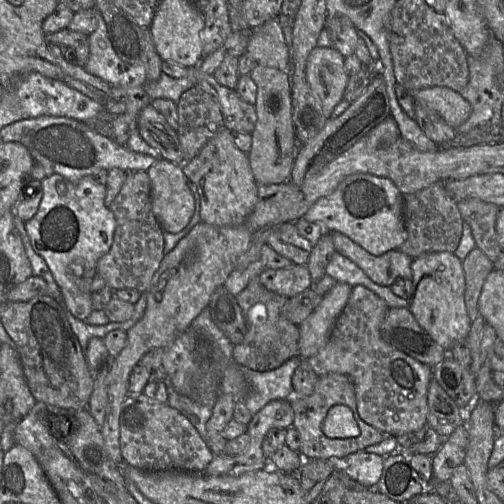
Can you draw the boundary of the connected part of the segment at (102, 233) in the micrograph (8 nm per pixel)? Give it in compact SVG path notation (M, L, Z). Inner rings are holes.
M53 174L41 182L42 199L37 213L25 222L26 232L32 248L45 260L50 269L68 310L79 320L85 321L93 311L90 287L97 273L97 262L111 248L116 226L111 209L105 205L107 187L97 183L92 176L84 177L78 182L70 182L59 174ZM59 183L65 183L66 191L64 195L58 193L57 186Z

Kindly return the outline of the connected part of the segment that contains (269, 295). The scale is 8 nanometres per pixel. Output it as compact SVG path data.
M257 276L236 296L236 299L247 326L242 343L233 347L232 355L237 364L254 371L265 372L277 369L286 361L299 357L299 326L282 314L288 298L266 289Z

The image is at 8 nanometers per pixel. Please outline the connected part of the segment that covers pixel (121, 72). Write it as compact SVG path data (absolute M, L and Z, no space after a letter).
M97 9L95 16L97 28L89 35L89 57L84 69L88 73L106 81L111 87L143 87L147 82L144 64L129 64L120 59L112 47L105 21Z

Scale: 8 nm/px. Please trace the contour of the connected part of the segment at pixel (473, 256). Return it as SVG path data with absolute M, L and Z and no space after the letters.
M475 247L462 261L462 265L466 280L464 300L472 322L480 315L479 296L488 275L494 269L494 264L478 247Z

